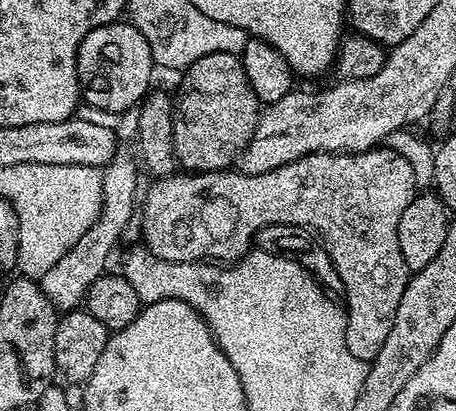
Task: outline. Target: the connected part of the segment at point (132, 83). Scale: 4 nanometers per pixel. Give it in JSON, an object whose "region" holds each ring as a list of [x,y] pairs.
{"region":[[[120,19],[108,25],[102,25],[89,31],[89,35],[81,39],[81,47],[77,51],[79,92],[86,104],[88,101],[93,108],[100,109],[103,113],[118,115],[124,113],[126,109],[136,108],[152,88],[151,69],[153,70],[153,62],[149,43],[145,43],[145,35],[141,35],[141,31],[137,31],[137,27],[131,24],[130,20]]]}

